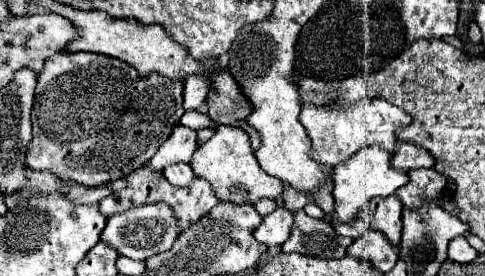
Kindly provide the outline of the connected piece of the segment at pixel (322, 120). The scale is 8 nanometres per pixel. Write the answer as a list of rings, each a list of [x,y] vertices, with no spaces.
[[[374,98],[368,104],[356,102],[344,112],[332,110],[330,106],[312,106],[312,104],[306,104],[302,108],[302,126],[306,128],[306,134],[312,140],[312,154],[320,164],[326,164],[332,168],[348,160],[360,148],[374,142],[384,146],[386,150],[394,150],[396,148],[394,132],[402,126],[408,126],[410,120],[412,118],[402,108],[396,108],[380,98]]]

